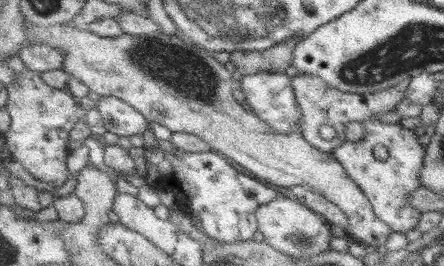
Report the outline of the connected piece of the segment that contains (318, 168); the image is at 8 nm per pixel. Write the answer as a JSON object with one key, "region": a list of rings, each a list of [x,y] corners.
{"region":[[[26,19],[28,39],[32,44],[48,45],[64,53],[64,70],[72,77],[86,83],[92,92],[101,97],[116,96],[136,109],[139,109],[151,122],[166,125],[178,133],[192,133],[208,142],[215,152],[237,162],[255,174],[262,181],[271,182],[276,186],[288,189],[303,186],[306,190],[314,190],[326,196],[330,201],[339,205],[350,217],[350,235],[361,241],[370,249],[383,249],[393,229],[377,213],[372,200],[364,193],[363,187],[347,172],[347,168],[333,154],[320,151],[318,147],[309,143],[303,130],[284,135],[275,132],[272,126],[260,117],[254,110],[246,109],[234,95],[234,73],[226,69],[215,55],[206,49],[196,46],[187,38],[164,34],[161,38],[140,37],[136,35],[122,35],[110,38],[97,35],[89,29],[82,30],[72,24],[41,27]]]}

